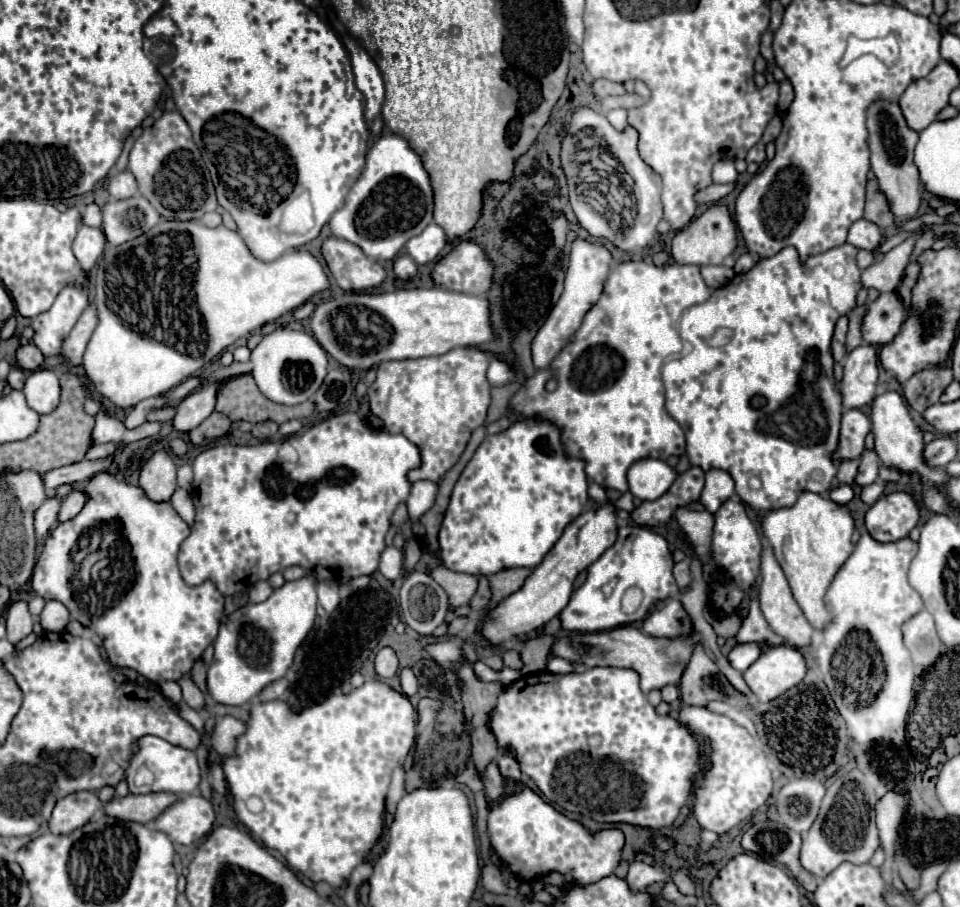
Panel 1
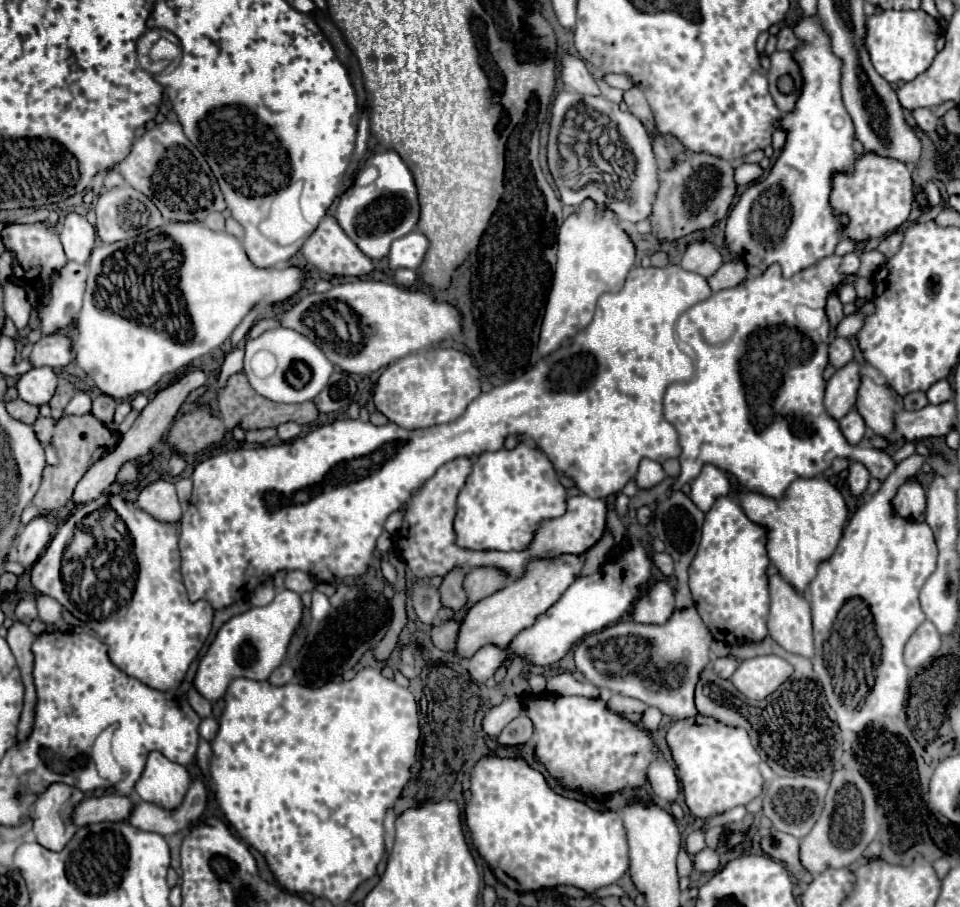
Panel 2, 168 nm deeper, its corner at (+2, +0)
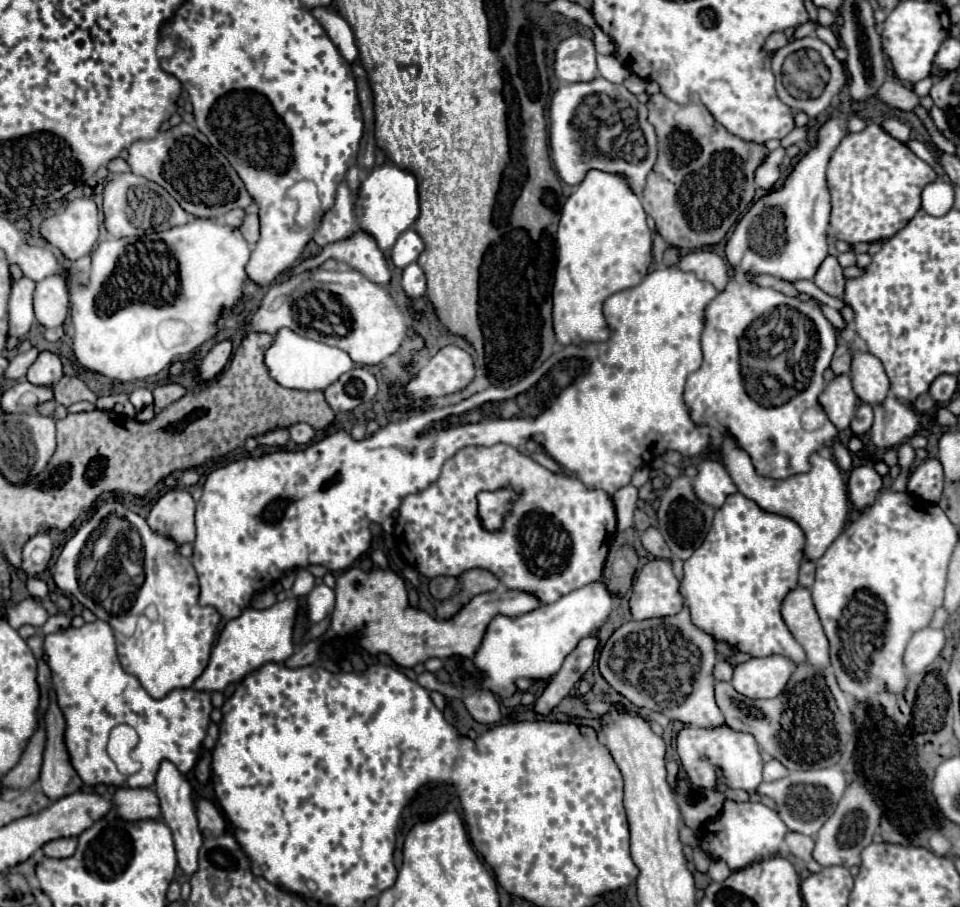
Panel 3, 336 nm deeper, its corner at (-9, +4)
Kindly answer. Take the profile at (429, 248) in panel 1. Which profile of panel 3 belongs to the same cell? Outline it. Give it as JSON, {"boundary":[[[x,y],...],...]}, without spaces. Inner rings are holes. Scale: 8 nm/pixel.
{"boundary":[[[405,230],[397,238],[397,244],[393,244],[393,248],[391,248],[391,260],[395,266],[405,268],[419,258],[423,248],[425,248],[425,244],[419,238],[419,234],[415,230]]]}

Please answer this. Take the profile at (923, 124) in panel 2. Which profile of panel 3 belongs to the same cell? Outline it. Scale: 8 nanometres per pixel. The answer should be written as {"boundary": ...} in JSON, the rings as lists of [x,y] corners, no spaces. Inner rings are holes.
{"boundary":[[[885,80],[885,84],[877,90],[877,98],[889,108],[899,110],[913,110],[919,104],[917,94],[911,88],[903,86],[901,80]]]}

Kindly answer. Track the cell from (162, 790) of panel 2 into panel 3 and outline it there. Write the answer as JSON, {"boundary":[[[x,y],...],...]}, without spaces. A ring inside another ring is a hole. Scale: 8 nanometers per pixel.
{"boundary":[[[163,762],[159,772],[157,772],[157,782],[155,782],[155,792],[159,796],[159,806],[161,806],[161,816],[165,824],[173,832],[173,842],[175,842],[175,854],[177,854],[177,864],[183,870],[183,874],[193,876],[197,872],[197,854],[203,844],[203,836],[197,828],[197,816],[195,816],[195,806],[191,798],[191,786],[185,780],[185,776],[171,764]]]}

